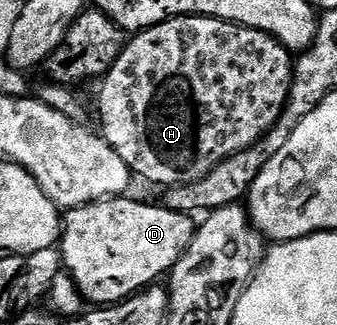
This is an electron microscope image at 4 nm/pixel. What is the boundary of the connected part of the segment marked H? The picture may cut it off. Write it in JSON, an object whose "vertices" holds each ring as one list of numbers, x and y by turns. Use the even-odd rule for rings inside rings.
{"vertices":[[173,16,170,20,146,28,143,32,131,35,125,41,125,47,116,58,114,65,101,77,102,89,98,92,98,120,102,123,100,135,124,158,135,177,143,176,150,184,173,186,191,184,203,180,220,162,235,156,240,150,250,148,266,135,268,130,280,118,290,93,290,82,294,79,294,60,290,49,285,48,274,36,249,28,243,24,233,24,227,20,218,20,215,16]]}

